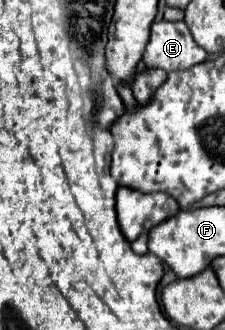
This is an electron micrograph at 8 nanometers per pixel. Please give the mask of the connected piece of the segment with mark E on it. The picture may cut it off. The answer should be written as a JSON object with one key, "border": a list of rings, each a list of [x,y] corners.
{"border":[[[161,20],[151,24],[151,38],[143,54],[143,62],[149,68],[161,68],[165,72],[187,70],[205,58],[207,52],[197,46],[183,22]]]}

